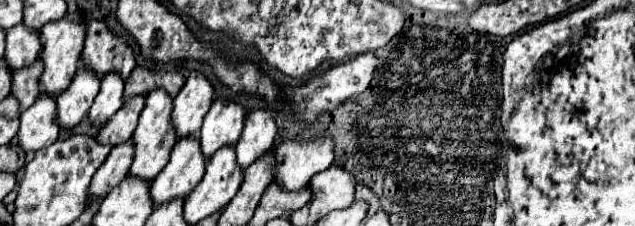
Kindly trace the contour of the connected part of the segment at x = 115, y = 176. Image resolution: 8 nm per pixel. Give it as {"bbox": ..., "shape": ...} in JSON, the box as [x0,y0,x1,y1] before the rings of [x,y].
{"bbox":[89,140,133,200],"shape":[[[127,140],[125,144],[113,148],[91,180],[89,194],[93,196],[93,200],[109,194],[127,176],[131,162],[133,162],[133,140]]]}

